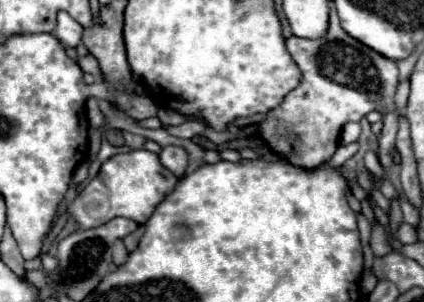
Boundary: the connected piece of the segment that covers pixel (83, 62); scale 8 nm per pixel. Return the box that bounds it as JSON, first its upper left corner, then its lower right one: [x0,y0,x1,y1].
[77,55,101,77]

